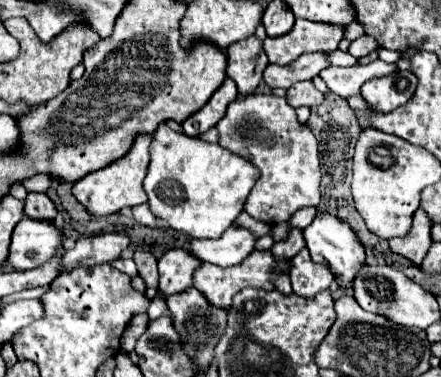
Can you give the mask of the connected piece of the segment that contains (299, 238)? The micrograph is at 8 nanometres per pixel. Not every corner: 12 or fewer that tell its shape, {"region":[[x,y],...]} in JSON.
{"region":[[292,228],[272,246],[276,258],[292,258],[306,248],[304,230]]}

